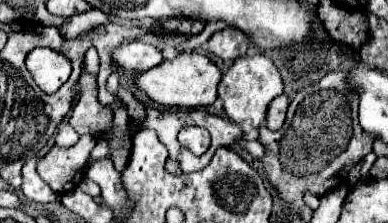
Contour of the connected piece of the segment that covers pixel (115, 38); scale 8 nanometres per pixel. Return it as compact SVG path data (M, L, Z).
M114 22L100 26L100 28L94 28L90 32L90 38L92 38L92 42L94 42L94 46L96 46L96 50L102 58L102 64L100 64L100 70L98 70L98 90L100 90L98 98L100 98L102 104L106 104L106 106L122 104L122 100L116 94L112 94L106 86L106 80L112 74L112 50L118 44L122 44L124 40L138 40L144 32L150 32L150 30L140 28L140 26L124 28L124 26L114 24Z

